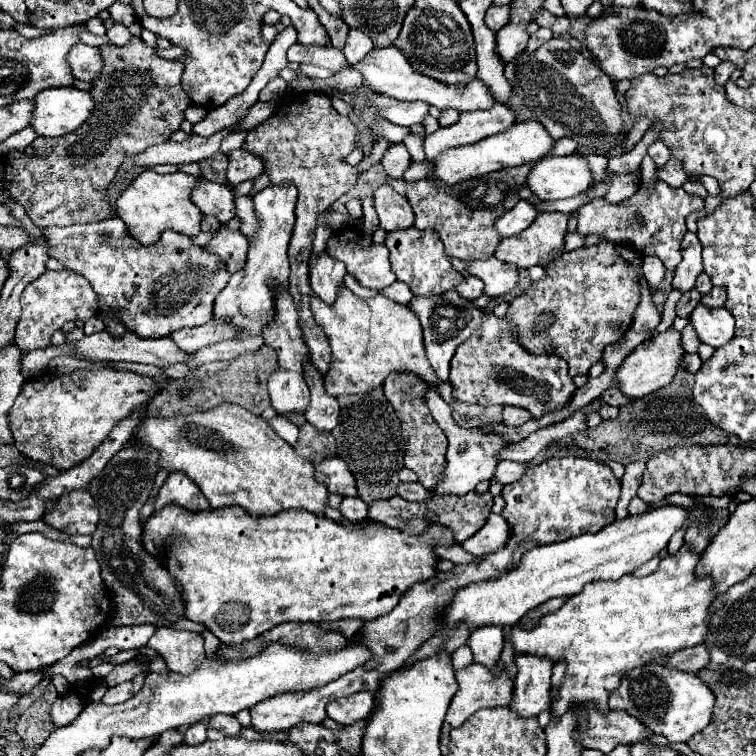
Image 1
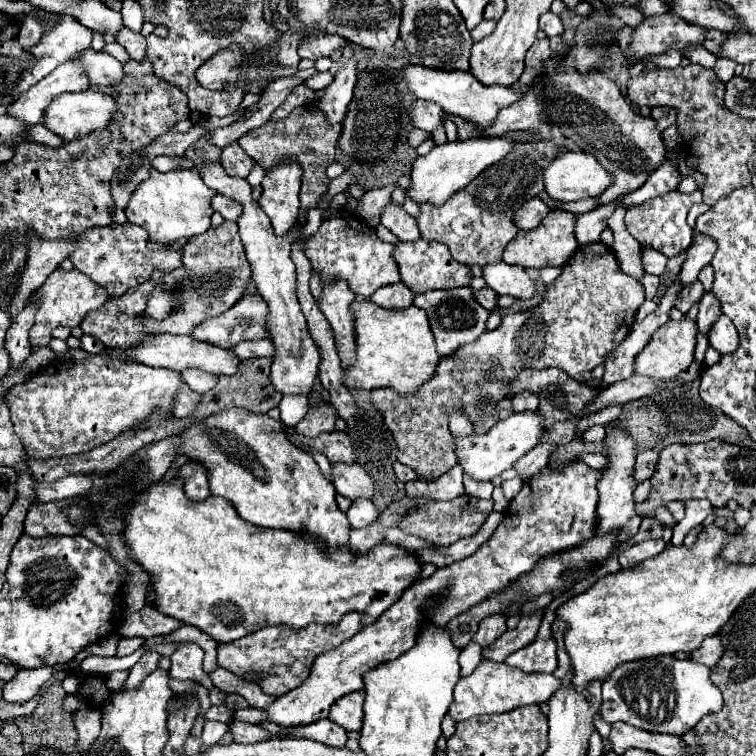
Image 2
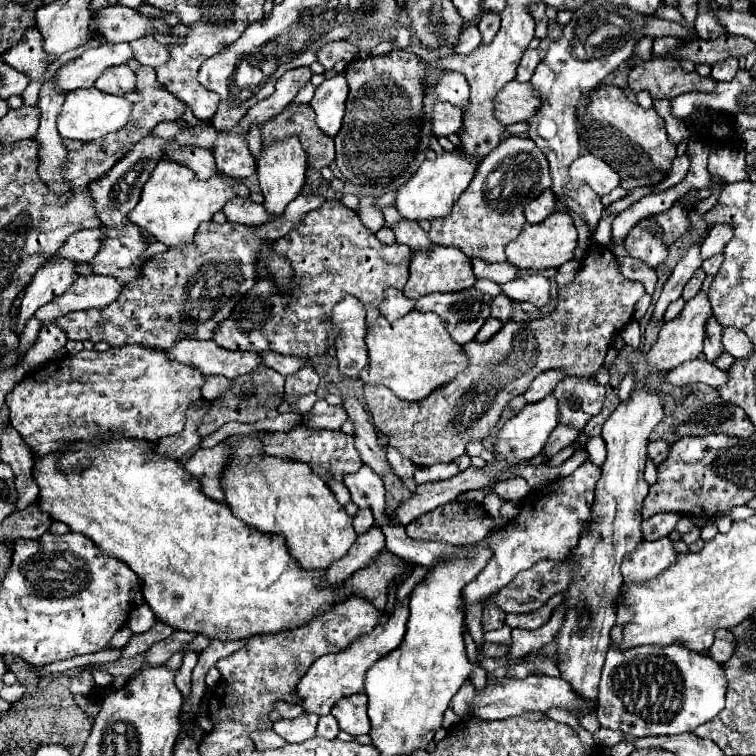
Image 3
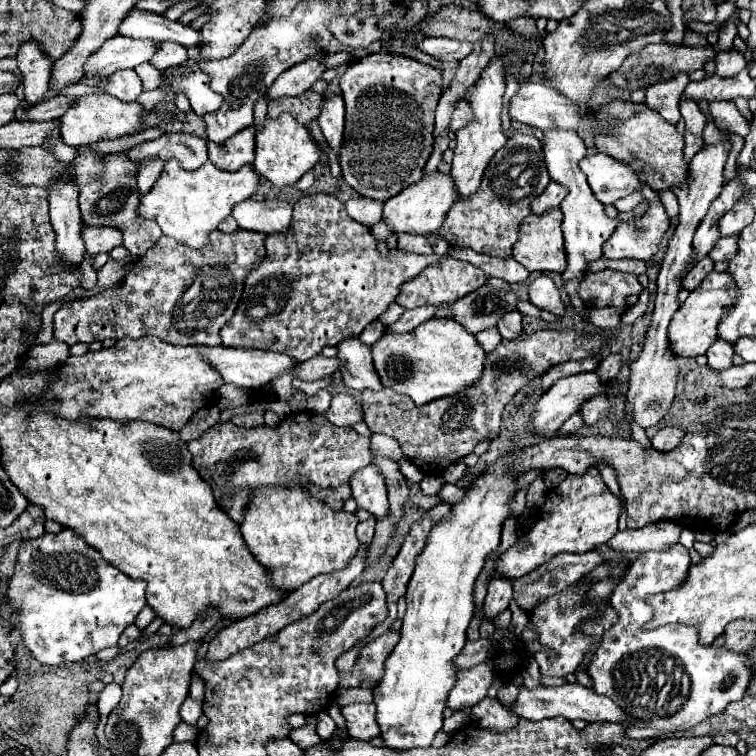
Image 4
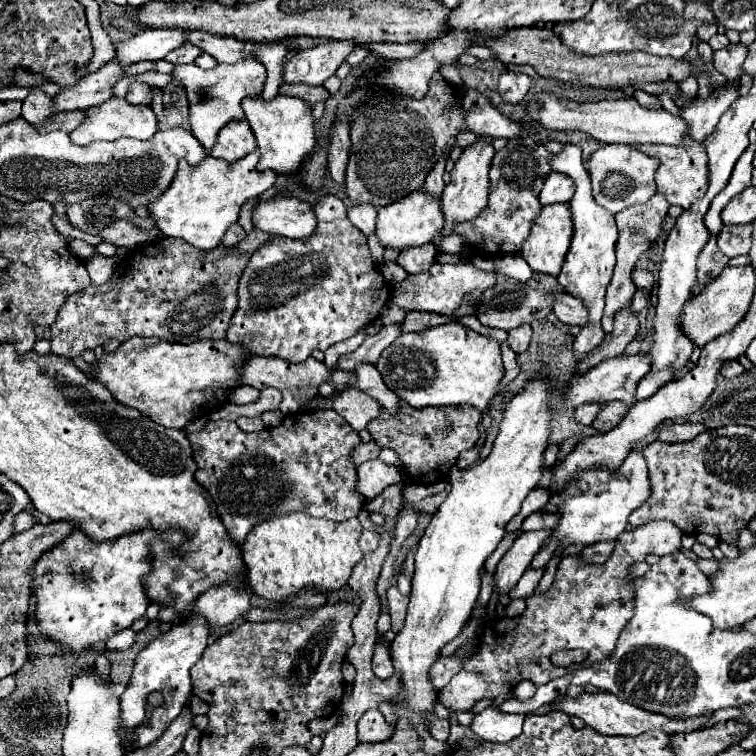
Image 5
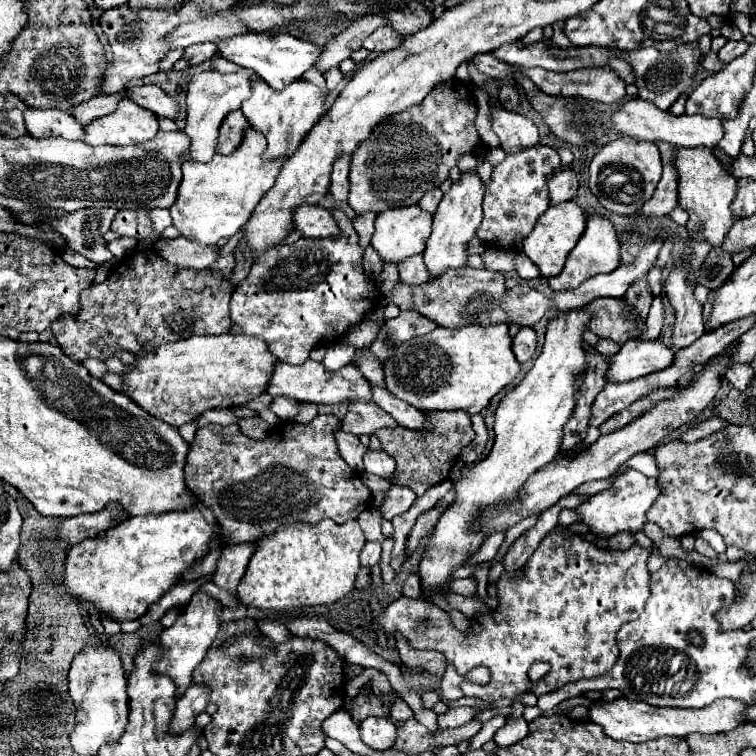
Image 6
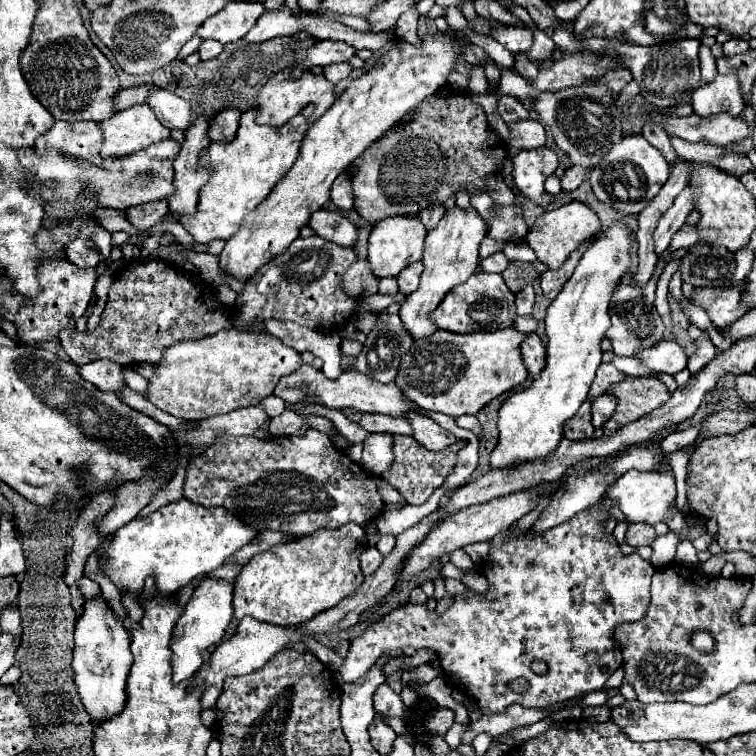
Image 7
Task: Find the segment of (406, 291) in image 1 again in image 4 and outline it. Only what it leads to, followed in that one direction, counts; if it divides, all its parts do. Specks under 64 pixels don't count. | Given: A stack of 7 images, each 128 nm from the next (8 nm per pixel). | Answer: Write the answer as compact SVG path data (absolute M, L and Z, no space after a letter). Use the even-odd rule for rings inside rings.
M392 302L392 304L388 306L388 312L386 312L384 316L380 316L380 322L382 322L384 326L390 326L390 324L394 324L394 322L402 316L402 312L404 312L404 308L402 308L398 302Z

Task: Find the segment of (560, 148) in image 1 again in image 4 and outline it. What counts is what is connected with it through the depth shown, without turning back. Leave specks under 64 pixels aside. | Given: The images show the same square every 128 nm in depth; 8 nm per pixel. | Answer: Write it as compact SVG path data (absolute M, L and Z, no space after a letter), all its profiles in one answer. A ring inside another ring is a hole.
M516 134L494 154L476 194L456 200L438 234L450 246L468 246L478 254L508 258L518 240L518 226L530 214L530 202L548 186L550 176L542 144L534 136ZM492 170L492 174L490 174Z

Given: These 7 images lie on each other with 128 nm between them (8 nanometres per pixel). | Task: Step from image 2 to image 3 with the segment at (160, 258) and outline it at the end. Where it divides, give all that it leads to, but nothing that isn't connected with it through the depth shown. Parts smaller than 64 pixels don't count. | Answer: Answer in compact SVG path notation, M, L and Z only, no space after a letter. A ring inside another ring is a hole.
M136 224L124 228L106 228L106 238L98 254L92 258L92 272L102 276L114 276L120 286L136 280L146 264L142 256L148 248L148 240Z

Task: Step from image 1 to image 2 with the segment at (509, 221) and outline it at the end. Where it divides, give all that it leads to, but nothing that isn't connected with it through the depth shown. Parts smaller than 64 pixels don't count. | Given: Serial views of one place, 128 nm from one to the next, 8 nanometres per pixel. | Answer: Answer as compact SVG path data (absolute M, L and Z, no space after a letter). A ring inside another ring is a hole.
M532 198L520 206L520 210L514 216L514 224L518 230L532 230L542 222L542 218L548 212L550 208L540 198Z

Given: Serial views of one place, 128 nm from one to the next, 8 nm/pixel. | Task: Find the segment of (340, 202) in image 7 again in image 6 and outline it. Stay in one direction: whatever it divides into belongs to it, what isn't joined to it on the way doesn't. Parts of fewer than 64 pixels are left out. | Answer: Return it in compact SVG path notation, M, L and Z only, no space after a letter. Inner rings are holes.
M342 154L340 160L334 162L332 184L330 184L330 192L332 192L336 202L346 202L346 196L348 196L348 168L350 168L350 154Z

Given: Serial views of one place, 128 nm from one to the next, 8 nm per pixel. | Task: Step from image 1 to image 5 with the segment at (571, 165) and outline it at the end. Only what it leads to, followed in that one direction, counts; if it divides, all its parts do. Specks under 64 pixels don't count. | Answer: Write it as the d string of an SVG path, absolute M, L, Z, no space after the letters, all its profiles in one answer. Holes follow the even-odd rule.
M606 144L604 148L596 150L588 160L588 172L592 178L594 200L612 214L618 214L632 204L646 202L656 194L656 160L626 144Z

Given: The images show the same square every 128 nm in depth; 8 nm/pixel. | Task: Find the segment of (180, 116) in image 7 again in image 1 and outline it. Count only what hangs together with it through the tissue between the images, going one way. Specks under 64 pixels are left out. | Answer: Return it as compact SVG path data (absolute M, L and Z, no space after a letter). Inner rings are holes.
M80 42L80 44L72 46L72 50L68 52L68 66L70 66L74 78L90 82L92 78L96 78L100 74L100 68L104 66L104 62L100 60L98 48L92 48L92 46L86 46Z

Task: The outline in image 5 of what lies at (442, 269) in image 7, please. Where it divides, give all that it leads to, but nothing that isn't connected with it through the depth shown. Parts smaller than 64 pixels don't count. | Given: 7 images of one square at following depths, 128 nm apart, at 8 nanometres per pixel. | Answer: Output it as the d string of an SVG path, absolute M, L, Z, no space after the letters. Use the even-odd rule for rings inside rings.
M480 136L478 142L474 142L468 148L462 150L458 162L454 164L454 170L450 172L452 180L442 192L442 212L446 216L446 224L444 224L444 230L440 232L440 238L452 234L452 226L456 222L472 220L486 206L488 186L490 186L488 184L488 170L490 170L492 156L494 156L494 146L492 146L492 138L490 136Z

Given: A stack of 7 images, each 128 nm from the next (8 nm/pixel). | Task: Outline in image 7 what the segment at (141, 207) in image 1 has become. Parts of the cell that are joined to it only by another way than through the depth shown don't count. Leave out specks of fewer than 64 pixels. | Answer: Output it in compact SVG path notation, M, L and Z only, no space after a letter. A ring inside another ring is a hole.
M312 106L304 108L298 116L286 122L282 128L260 126L254 122L256 112L246 110L240 118L240 128L230 144L210 144L200 156L200 168L212 172L210 180L200 188L198 206L192 214L180 214L178 222L192 234L194 242L208 244L212 240L228 240L240 230L242 218L254 210L268 194L270 188L290 170L298 156L298 146L308 130L306 118L312 114Z

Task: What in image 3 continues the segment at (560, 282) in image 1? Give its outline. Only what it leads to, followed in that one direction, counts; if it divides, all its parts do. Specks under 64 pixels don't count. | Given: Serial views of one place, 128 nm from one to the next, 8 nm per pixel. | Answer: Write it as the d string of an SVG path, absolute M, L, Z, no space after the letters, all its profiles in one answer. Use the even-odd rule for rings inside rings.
M592 244L578 268L574 280L562 288L558 288L556 308L540 320L530 322L512 322L508 320L498 334L494 334L488 342L468 342L462 346L468 366L452 380L436 388L430 396L416 404L402 406L402 400L388 392L388 388L364 388L366 408L372 412L374 426L388 438L390 446L396 448L404 458L412 460L416 466L432 466L440 462L454 462L458 456L466 454L466 444L470 440L484 440L500 420L504 406L518 394L524 394L528 384L546 370L562 370L568 376L586 376L594 378L602 368L608 348L612 346L612 338L624 330L624 326L634 316L636 302L644 296L644 286L640 282L626 280L618 270L618 260L610 252L610 248Z

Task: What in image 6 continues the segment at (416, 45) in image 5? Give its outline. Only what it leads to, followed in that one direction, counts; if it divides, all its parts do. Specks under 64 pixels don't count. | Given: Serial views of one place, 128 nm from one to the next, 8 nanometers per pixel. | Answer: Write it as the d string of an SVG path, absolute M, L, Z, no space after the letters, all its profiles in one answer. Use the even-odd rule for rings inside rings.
M382 26L382 28L378 28L376 32L372 32L372 34L364 40L362 46L364 46L366 50L370 50L370 52L382 54L382 52L396 50L400 44L402 44L402 38L396 36L396 32L392 32L392 28Z

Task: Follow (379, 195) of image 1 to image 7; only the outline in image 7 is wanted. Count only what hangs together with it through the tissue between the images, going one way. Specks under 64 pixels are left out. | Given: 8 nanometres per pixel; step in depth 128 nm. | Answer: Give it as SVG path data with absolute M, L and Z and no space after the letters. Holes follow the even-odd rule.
M414 262L414 264L410 264L408 268L404 268L404 270L398 274L400 292L406 294L406 296L412 294L412 292L418 288L420 274L422 274L422 262Z

